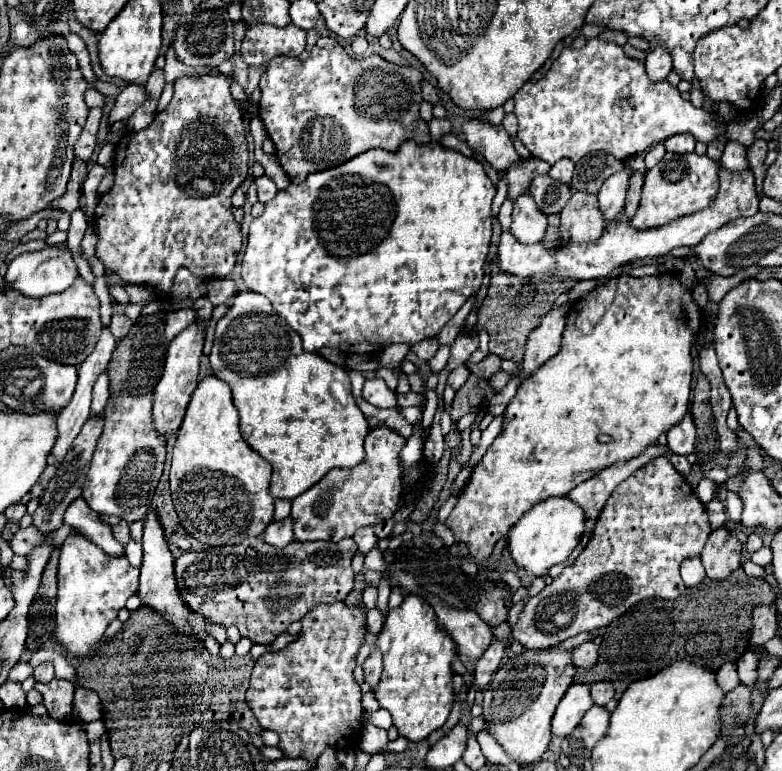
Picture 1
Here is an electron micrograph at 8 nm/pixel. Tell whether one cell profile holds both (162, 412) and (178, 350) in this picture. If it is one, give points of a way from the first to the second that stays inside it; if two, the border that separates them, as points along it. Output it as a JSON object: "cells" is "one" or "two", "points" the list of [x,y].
{"cells":"one","points":[[170,384],[181,362]]}

